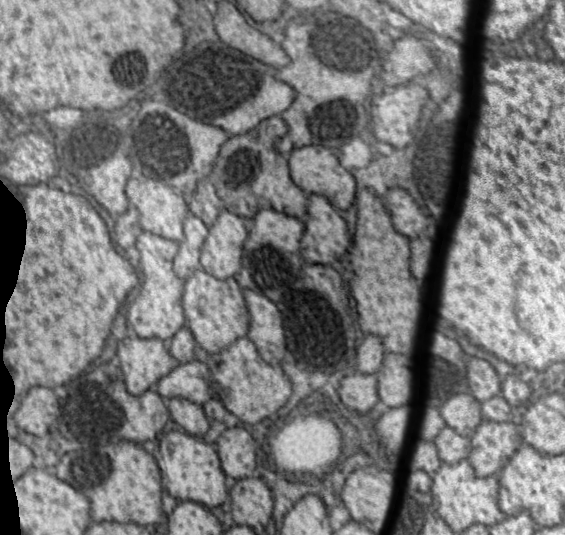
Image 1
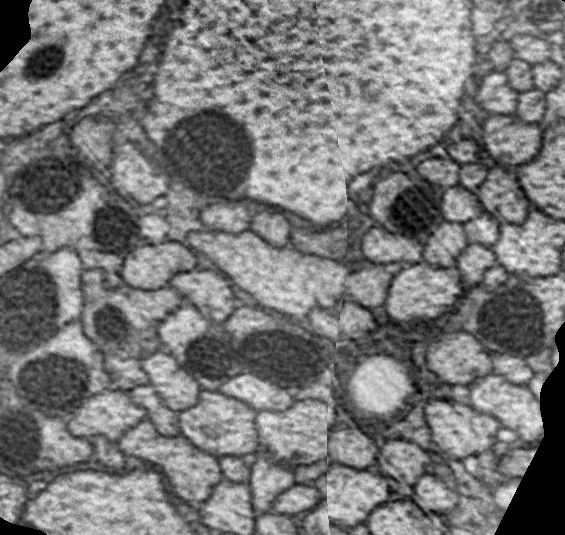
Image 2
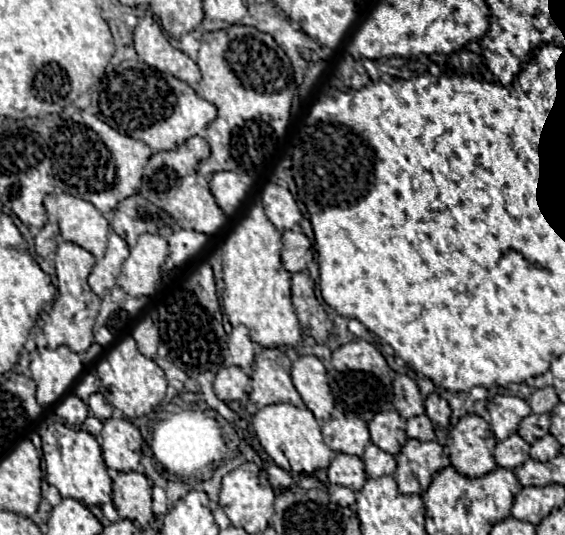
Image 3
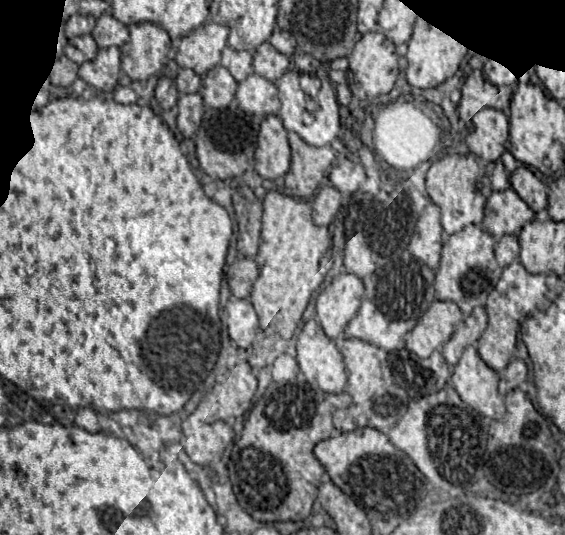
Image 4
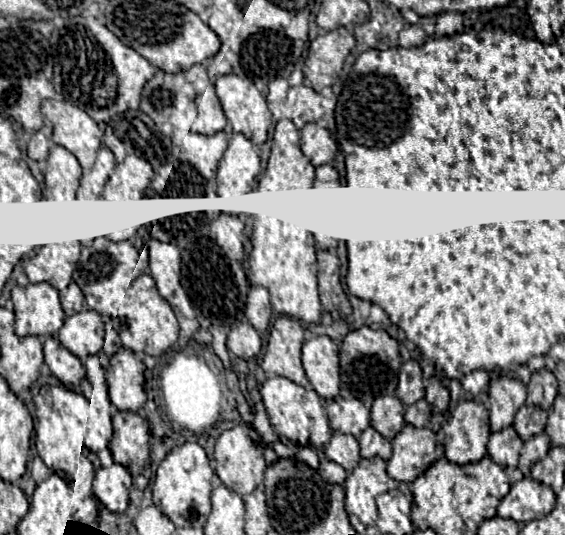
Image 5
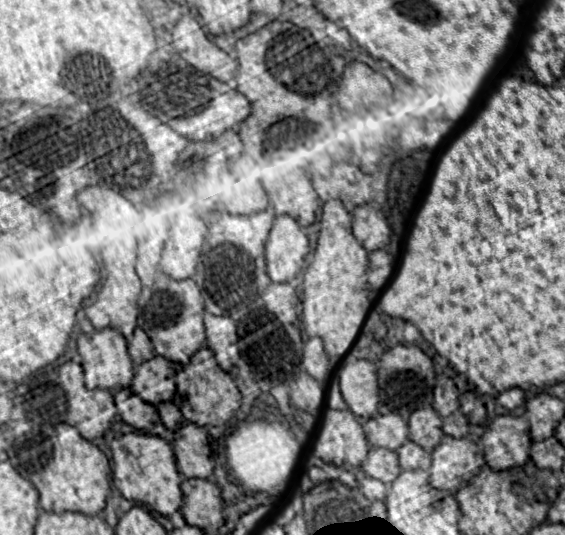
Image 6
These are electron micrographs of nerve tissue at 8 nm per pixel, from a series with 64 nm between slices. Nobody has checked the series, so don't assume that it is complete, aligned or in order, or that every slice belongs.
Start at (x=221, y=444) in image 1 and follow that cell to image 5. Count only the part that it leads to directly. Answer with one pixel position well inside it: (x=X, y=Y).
(x=125, y=389)

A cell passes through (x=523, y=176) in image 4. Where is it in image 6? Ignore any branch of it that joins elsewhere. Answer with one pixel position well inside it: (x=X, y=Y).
(x=135, y=412)

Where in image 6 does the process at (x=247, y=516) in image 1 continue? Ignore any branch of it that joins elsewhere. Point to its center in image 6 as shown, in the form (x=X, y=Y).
(x=203, y=510)

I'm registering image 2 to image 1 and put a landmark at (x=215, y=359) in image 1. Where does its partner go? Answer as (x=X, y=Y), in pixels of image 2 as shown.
(x=261, y=449)

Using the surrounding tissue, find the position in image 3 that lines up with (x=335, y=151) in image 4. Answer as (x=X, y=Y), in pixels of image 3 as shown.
(x=252, y=402)

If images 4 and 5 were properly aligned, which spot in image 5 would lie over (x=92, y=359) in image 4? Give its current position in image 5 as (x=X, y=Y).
(x=453, y=80)

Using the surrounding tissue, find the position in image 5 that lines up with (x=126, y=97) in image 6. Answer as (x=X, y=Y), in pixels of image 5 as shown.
(x=98, y=16)

